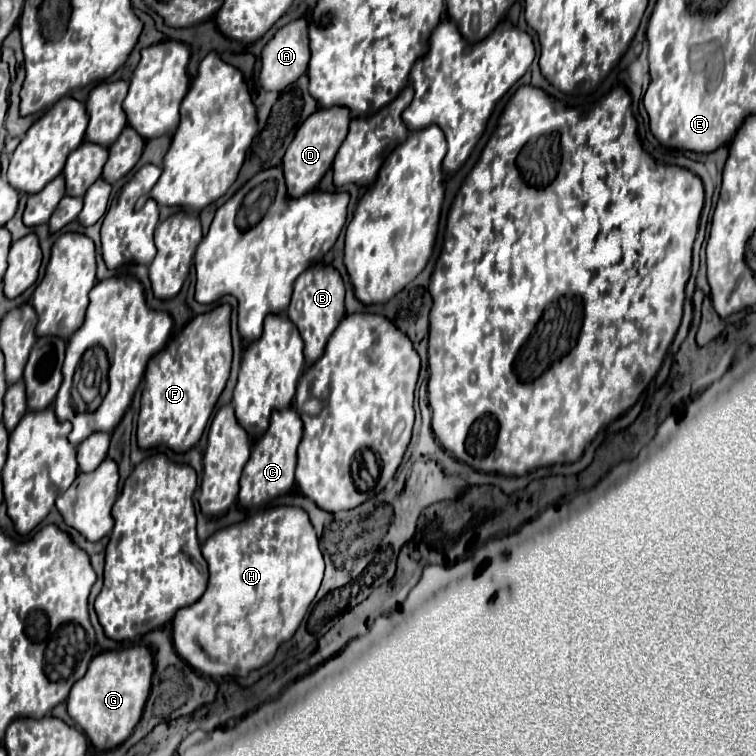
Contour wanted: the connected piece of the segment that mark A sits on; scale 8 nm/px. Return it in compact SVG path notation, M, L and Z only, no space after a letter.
M295 19L281 27L275 37L263 47L261 53L261 85L265 91L279 91L285 89L287 85L295 83L309 65L309 37L307 37L307 21L305 19Z

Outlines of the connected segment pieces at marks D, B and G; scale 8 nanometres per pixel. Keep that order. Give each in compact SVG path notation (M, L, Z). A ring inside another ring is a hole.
M331 107L331 109L319 109L313 113L295 133L295 139L287 147L287 153L283 157L283 173L287 181L287 193L289 197L297 199L317 187L321 177L331 167L337 149L341 147L343 139L347 137L351 113L343 107Z
M317 263L297 277L286 314L291 319L291 323L299 329L301 339L305 343L303 353L305 353L305 365L307 367L311 367L323 355L327 339L337 329L339 321L345 317L343 297L345 297L345 287L343 287L341 275L329 265Z
M133 645L121 651L105 651L97 655L85 677L73 685L67 699L67 711L97 751L111 751L133 733L149 697L151 675L153 657L149 649L143 645Z

